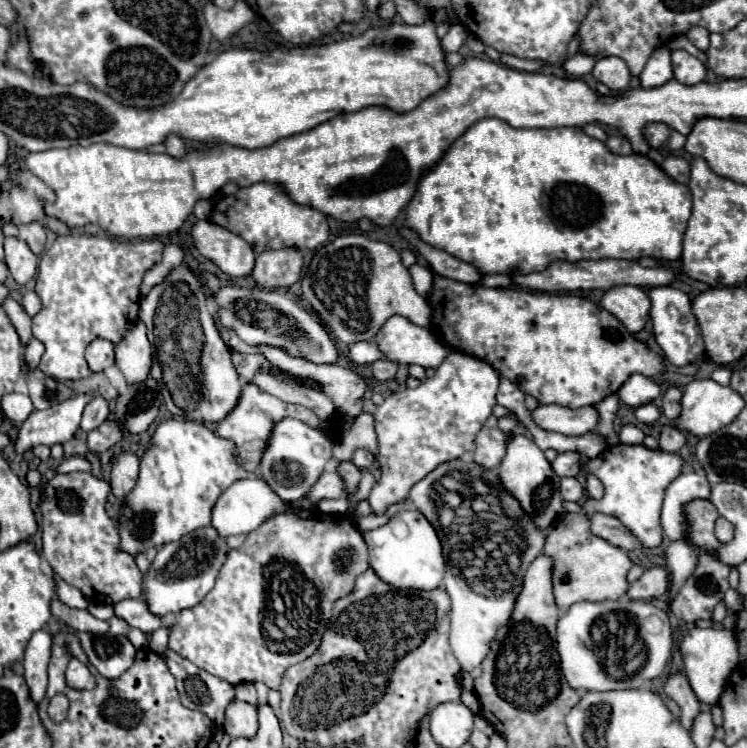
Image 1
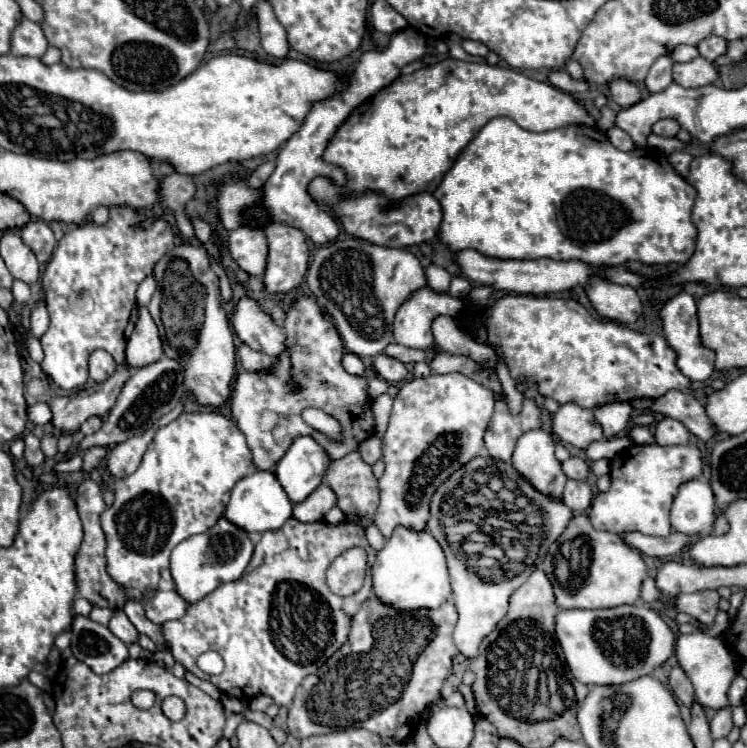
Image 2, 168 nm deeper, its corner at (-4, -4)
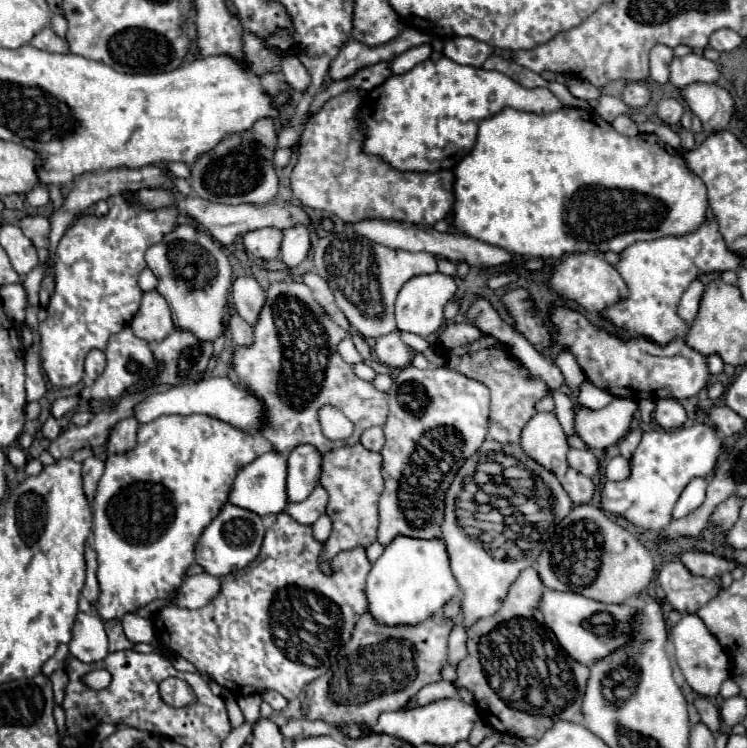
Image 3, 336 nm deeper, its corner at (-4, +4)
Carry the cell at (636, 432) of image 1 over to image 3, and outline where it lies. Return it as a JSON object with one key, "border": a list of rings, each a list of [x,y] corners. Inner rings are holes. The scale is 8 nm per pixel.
{"border":[[[642,399],[638,401],[638,409],[641,414],[641,419],[645,423],[651,421],[651,413],[655,408],[655,402],[652,399]]]}

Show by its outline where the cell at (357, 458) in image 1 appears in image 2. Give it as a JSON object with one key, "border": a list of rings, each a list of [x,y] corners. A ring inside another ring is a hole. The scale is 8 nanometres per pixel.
{"border":[[[369,436],[365,442],[361,442],[359,446],[359,454],[367,464],[375,464],[381,458],[381,440],[375,436]]]}

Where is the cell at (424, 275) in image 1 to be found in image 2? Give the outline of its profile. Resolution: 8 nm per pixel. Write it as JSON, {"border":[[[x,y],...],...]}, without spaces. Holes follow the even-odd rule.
{"border":[[[429,264],[425,268],[425,276],[427,276],[427,286],[437,292],[437,294],[447,294],[449,292],[449,284],[451,284],[451,276],[447,270],[443,270],[441,266]]]}

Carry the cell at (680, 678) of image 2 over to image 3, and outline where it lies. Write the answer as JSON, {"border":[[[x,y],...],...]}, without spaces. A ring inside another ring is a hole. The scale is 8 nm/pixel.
{"border":[[[697,698],[697,700],[695,700],[695,708],[697,708],[699,714],[701,714],[701,722],[703,722],[711,732],[719,732],[719,728],[721,728],[721,716],[719,716],[717,706],[713,706],[707,698]]]}

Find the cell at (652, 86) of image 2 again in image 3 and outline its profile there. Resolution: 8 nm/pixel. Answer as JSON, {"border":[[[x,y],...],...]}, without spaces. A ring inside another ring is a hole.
{"border":[[[655,44],[651,48],[651,78],[659,84],[669,80],[669,62],[673,60],[673,50],[663,44]]]}

